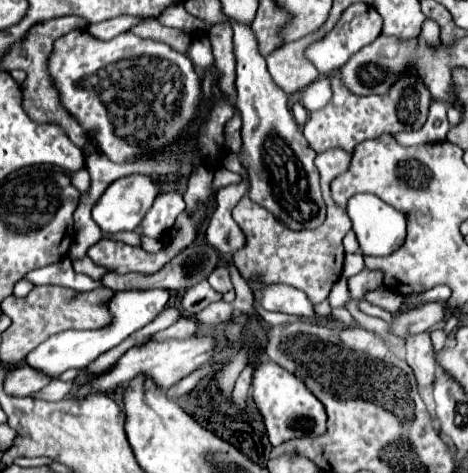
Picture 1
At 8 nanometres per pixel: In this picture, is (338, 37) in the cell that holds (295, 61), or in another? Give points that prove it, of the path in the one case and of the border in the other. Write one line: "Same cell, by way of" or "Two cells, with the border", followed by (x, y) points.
Two cells, with the border (319, 40), (306, 47), (304, 55), (316, 67), (318, 73), (321, 73), (321, 76)

